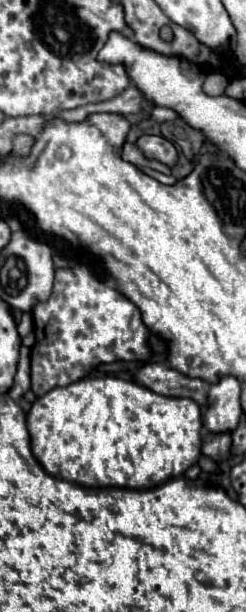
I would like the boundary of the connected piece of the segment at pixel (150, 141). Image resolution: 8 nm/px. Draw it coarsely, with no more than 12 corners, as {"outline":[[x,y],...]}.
{"outline":[[142,136],[136,146],[152,160],[176,164],[176,148],[162,136]]}

